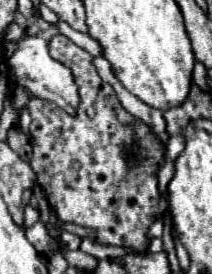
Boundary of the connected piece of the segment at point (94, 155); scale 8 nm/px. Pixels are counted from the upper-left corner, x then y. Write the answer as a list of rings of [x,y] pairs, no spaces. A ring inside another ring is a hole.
[[[57,35],[49,41],[49,53],[53,59],[61,61],[65,67],[73,71],[75,83],[79,87],[81,103],[77,115],[67,115],[51,101],[43,101],[39,97],[31,99],[29,113],[31,125],[29,133],[33,137],[33,159],[31,167],[37,173],[37,181],[43,187],[49,205],[57,211],[57,217],[65,223],[77,223],[83,227],[93,227],[97,231],[97,243],[101,245],[121,245],[131,247],[137,253],[143,253],[149,245],[147,229],[157,219],[157,169],[165,155],[165,145],[151,133],[151,129],[131,117],[115,97],[113,89],[103,83],[91,63],[91,55],[77,47],[63,35]]]

